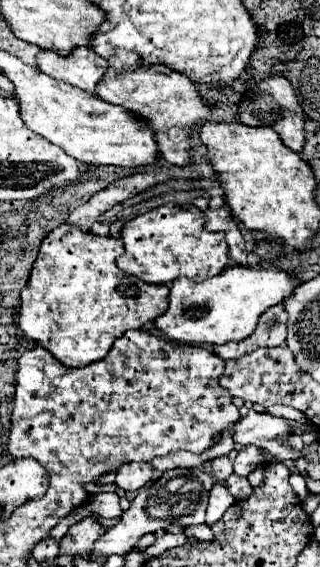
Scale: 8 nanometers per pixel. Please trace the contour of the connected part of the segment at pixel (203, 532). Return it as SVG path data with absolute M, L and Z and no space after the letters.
M206 524L186 528L186 536L196 536L198 540L204 540L204 542L208 542L208 540L212 540L212 538L214 538L214 534L212 534L210 526L206 526Z

